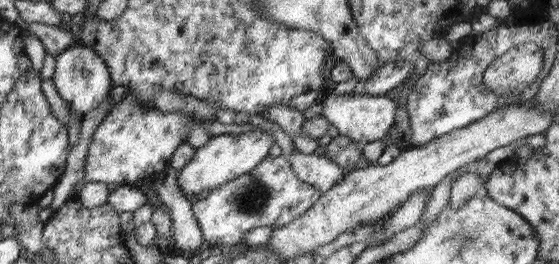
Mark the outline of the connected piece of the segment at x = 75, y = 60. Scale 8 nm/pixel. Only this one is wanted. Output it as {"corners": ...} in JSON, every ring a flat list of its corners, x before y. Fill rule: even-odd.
{"corners":[[74,43,68,49,55,55,55,72,51,80,55,83,60,97,66,101,72,112,81,115,95,110,110,96,112,79,108,65,92,48]]}

